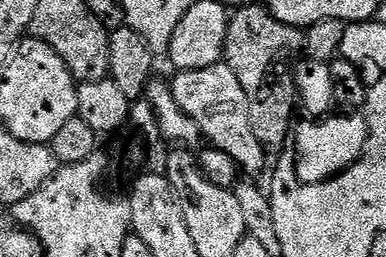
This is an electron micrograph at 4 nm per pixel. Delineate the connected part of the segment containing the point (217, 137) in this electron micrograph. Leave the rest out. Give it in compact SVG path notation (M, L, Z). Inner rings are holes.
M221 61L206 69L177 72L170 81L174 99L180 108L200 127L207 142L222 149L244 172L258 173L266 165L267 148L254 134L250 103L237 74Z

